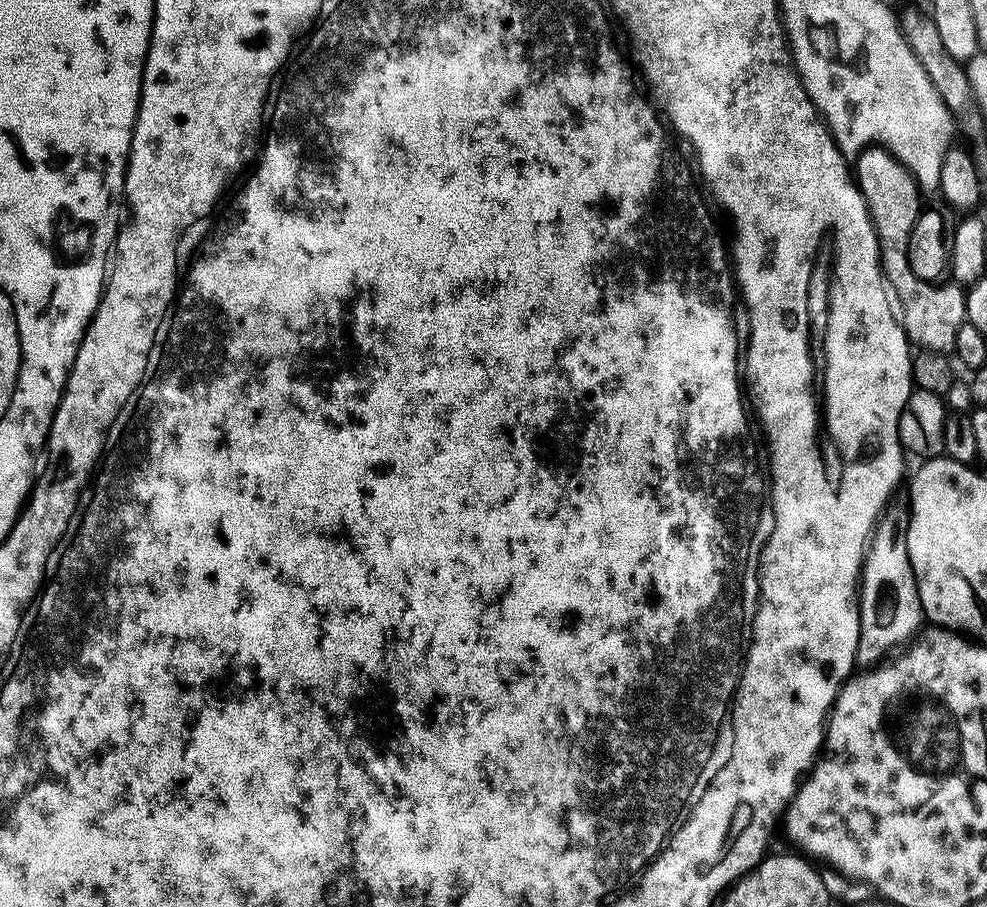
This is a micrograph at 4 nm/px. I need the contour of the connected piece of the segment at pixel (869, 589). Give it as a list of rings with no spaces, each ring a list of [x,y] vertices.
[[[895,506],[889,507],[881,515],[866,549],[864,567],[858,585],[860,637],[856,658],[863,663],[865,660],[868,663],[865,665],[868,666],[883,661],[887,657],[884,655],[891,648],[899,649],[901,647],[899,644],[903,640],[911,641],[921,631],[920,623],[925,623],[926,620],[906,546],[908,517],[909,513],[905,509],[903,512]]]

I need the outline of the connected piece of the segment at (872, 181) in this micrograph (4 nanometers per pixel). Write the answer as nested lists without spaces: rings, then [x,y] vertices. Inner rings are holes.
[[[869,146],[855,157],[854,163],[854,179],[872,216],[872,225],[880,242],[882,271],[891,295],[898,301],[898,312],[902,317],[904,333],[917,349],[951,353],[956,346],[958,326],[966,322],[965,289],[955,282],[944,284],[945,282],[918,278],[908,265],[908,236],[914,230],[914,222],[922,211],[920,185],[912,177],[910,170],[899,164],[885,148]]]

